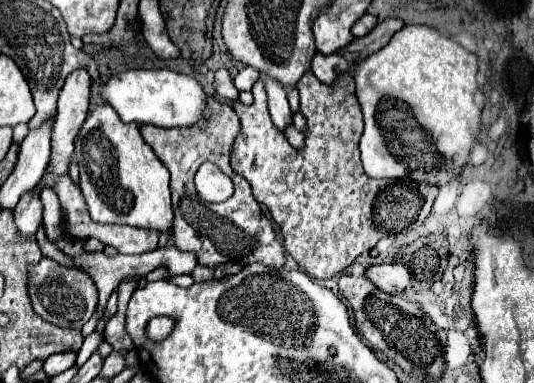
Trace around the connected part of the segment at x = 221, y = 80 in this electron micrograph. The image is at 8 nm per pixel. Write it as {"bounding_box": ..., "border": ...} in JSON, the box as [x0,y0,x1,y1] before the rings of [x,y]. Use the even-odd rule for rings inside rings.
{"bounding_box":[214,69,238,101],"border":[[[218,69],[216,71],[216,75],[214,75],[214,89],[226,101],[238,99],[238,89],[234,87],[234,81],[232,81],[228,69]]]}

